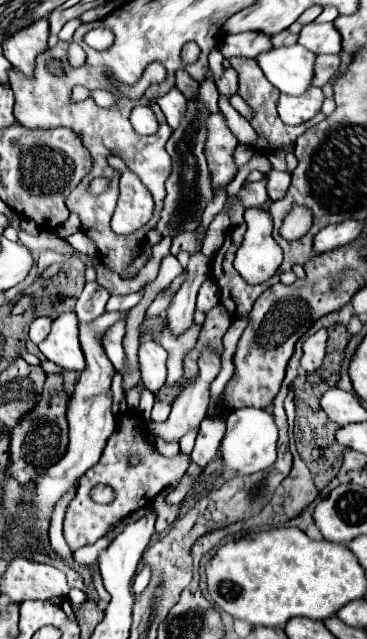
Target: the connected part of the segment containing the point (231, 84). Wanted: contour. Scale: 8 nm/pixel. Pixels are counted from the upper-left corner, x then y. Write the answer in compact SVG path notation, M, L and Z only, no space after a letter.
M226 68L224 74L220 76L220 80L216 82L216 88L218 88L218 92L222 96L228 96L228 98L232 94L236 94L238 92L238 76L236 76L236 72L232 68Z

